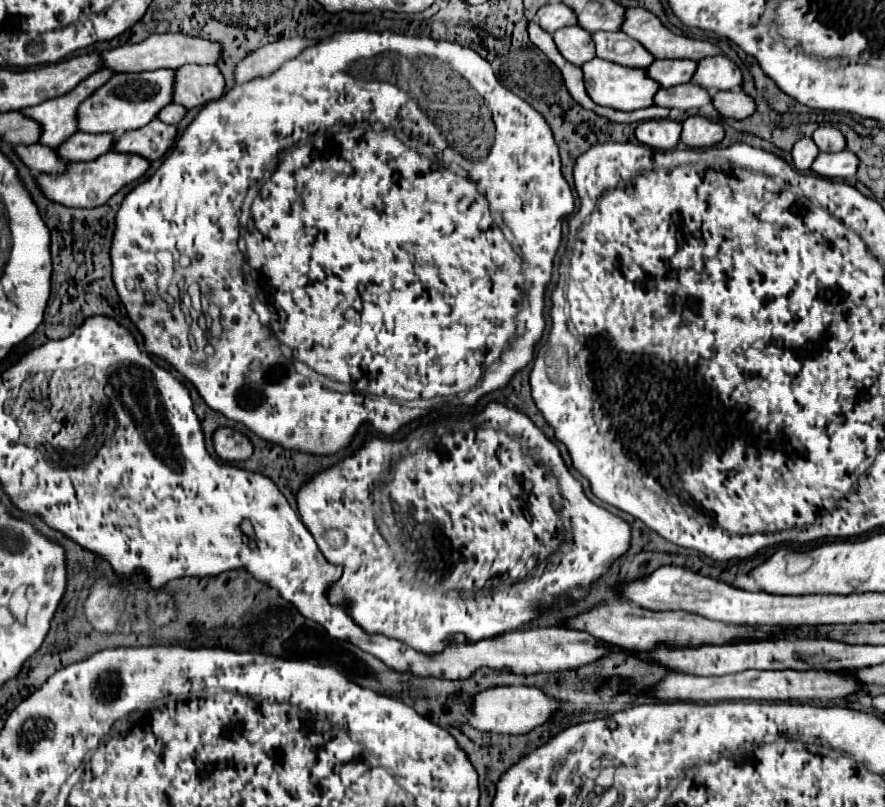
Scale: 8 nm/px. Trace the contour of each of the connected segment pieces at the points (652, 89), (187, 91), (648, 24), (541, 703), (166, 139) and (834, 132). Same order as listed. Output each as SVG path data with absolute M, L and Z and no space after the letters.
M594 57L592 61L586 61L582 65L582 71L584 71L586 91L592 97L592 101L604 107L620 109L620 111L636 111L636 109L650 107L654 93L660 89L656 81L650 81L650 77L646 77L644 69L630 69L630 67L614 65L598 57Z
M182 65L174 73L174 103L184 105L186 109L202 107L204 103L214 101L224 93L224 77L216 65Z
M630 7L624 13L622 31L644 45L656 59L692 59L700 61L702 57L718 55L720 49L710 41L690 39L682 35L674 35L668 31L648 9Z
M526 685L492 687L474 695L474 701L470 707L472 711L470 725L478 731L488 731L488 733L524 735L524 733L530 733L534 727L546 723L560 707L562 707L560 699L546 695L538 687L526 687Z
M160 119L150 121L150 125L142 129L134 129L124 133L114 141L114 151L118 153L134 153L146 157L148 161L160 159L176 141L176 127L166 125Z
M834 127L816 129L812 139L814 139L814 143L818 145L818 149L822 153L836 153L836 151L842 151L846 147L844 135L838 129L834 129Z

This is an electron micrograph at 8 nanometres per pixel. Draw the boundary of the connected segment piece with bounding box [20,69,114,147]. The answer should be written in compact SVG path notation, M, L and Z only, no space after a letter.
M100 69L92 75L88 75L84 81L80 81L70 93L62 97L48 99L40 105L32 105L26 109L20 109L22 115L32 117L40 125L40 139L38 143L48 145L48 147L58 147L66 137L76 133L76 121L74 121L74 111L78 109L80 101L90 97L98 85L104 85L106 79L110 79L114 73L110 69Z

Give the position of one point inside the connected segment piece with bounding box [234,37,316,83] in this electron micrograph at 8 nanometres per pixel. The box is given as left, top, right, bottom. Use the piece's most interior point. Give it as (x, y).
(263, 61)

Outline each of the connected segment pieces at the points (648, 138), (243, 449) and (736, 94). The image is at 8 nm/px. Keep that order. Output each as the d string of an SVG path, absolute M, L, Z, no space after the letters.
M654 119L654 121L644 121L636 127L634 135L642 145L654 147L654 149L672 149L680 141L680 131L682 125L676 121L668 119Z
M220 427L212 437L214 451L224 461L246 461L250 457L250 441L246 435L232 431L230 427Z
M718 91L712 97L712 105L724 117L746 119L754 111L754 101L742 91Z

